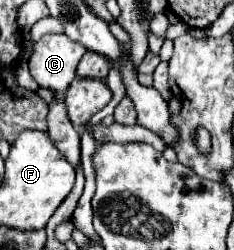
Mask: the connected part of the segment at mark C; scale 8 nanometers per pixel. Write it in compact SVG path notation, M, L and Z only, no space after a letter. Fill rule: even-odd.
M49 33L37 41L29 69L39 87L65 93L77 77L77 63L83 55L85 47L81 43L73 43L65 33Z

